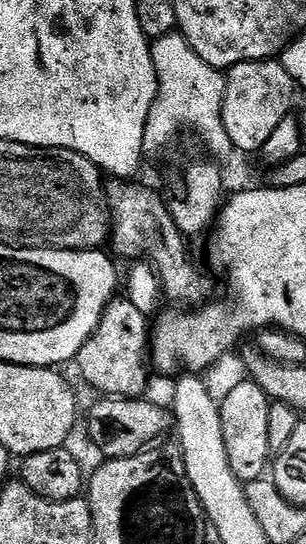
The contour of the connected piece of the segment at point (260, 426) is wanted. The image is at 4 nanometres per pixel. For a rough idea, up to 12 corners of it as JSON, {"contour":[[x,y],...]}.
{"contour":[[255,382],[219,405],[229,469],[246,485],[269,471],[272,400]]}

